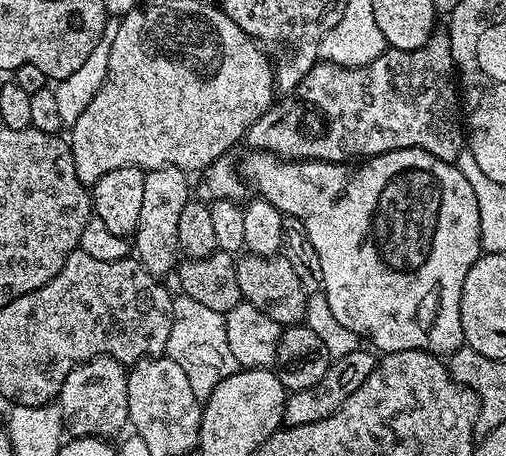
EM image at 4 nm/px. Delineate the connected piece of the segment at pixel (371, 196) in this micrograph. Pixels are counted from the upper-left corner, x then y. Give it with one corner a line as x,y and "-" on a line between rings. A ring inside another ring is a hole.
407,147
397,151
387,151
381,155
371,156
361,162
357,171
351,171
348,163
323,163
320,159
297,159
282,161
280,156
268,151
252,149
244,160
239,160
238,170
241,179
249,188
257,187
259,198
270,201
283,211
285,215
296,215
306,225
306,233
310,233
310,242
314,244
314,253
318,253
318,262
322,264
322,290
327,301
327,311
347,330
352,330
361,340
369,339
377,352
389,351
430,351
433,353
451,353
464,343
462,333
462,317
460,316
460,294
462,281
466,281
466,273
470,273
470,265
480,258
480,226
478,225
478,201
474,198
474,189
470,189
470,181
462,177
460,168
455,163
447,163
417,147

